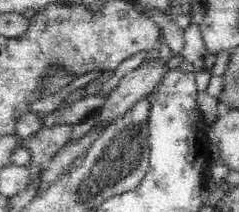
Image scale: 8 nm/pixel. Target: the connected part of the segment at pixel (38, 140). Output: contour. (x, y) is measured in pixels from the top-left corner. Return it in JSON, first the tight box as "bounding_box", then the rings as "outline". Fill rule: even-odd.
{"bounding_box":[20,124,72,183],"outline":[[[70,124],[43,127],[32,139],[20,139],[20,147],[26,147],[31,152],[28,165],[31,183],[39,176],[42,165],[50,162],[55,153],[70,141],[72,130]]]}

